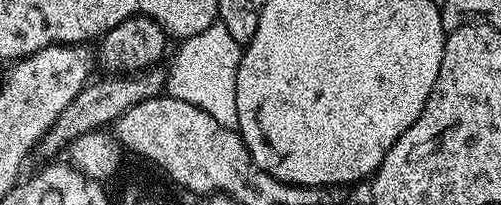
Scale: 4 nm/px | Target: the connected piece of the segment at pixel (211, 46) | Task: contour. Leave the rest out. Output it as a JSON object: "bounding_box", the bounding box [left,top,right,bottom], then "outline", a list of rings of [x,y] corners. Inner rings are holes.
{"bounding_box":[165,21,243,128],"outline":[[[215,21],[211,27],[204,29],[204,33],[181,40],[177,46],[174,64],[166,75],[165,90],[174,99],[188,101],[188,105],[204,109],[204,113],[208,113],[208,117],[216,117],[220,125],[237,128],[236,73],[242,60],[243,44],[234,40],[222,22]]]}

